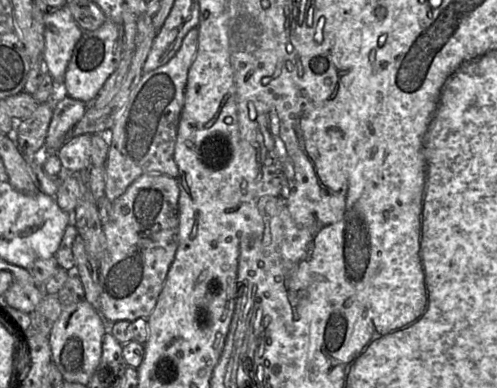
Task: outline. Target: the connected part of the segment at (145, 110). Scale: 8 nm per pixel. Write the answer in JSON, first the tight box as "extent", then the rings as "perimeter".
{"extent":[105,27,198,203],"perimeter":[[[198,27],[192,28],[174,57],[159,68],[143,73],[109,131],[105,196],[112,203],[143,174],[165,174],[178,178],[179,169],[174,153],[185,101],[188,71],[198,49],[198,35]]]}

